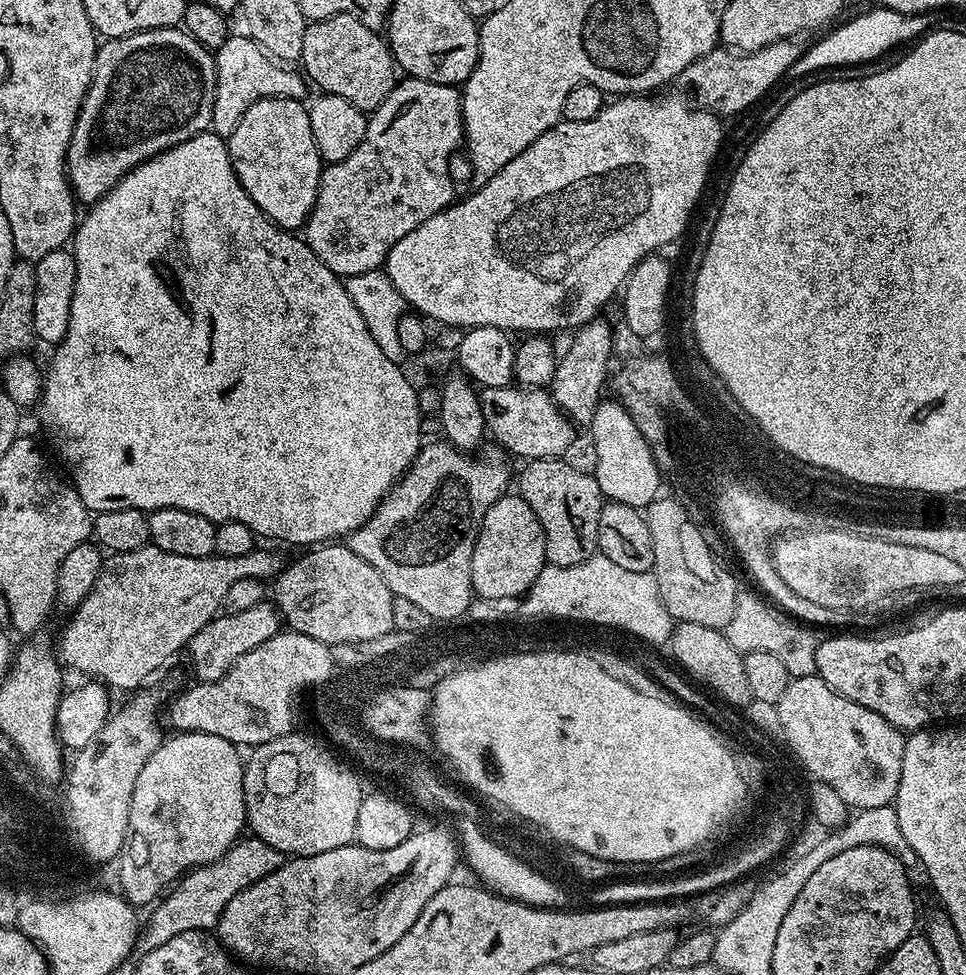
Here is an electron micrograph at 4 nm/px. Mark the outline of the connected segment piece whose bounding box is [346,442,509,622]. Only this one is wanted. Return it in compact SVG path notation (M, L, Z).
M425 443L421 447L408 471L384 495L371 518L346 538L348 548L382 574L393 597L401 596L416 603L421 610L426 610L426 614L430 614L433 622L463 617L472 605L472 555L480 523L486 510L490 510L490 506L494 506L494 502L509 491L509 457L503 448L491 446L477 456L468 456L472 454L465 454L455 444L439 443Z

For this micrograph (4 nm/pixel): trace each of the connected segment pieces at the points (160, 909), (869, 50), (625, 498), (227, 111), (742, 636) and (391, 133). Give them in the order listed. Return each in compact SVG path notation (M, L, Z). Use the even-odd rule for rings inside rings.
M238 839L212 864L195 867L176 880L171 891L151 909L153 912L148 924L146 920L141 927L134 949L137 957L154 950L154 946L162 946L162 942L170 942L170 938L174 938L174 934L186 934L186 930L207 932L215 929L219 925L222 910L226 910L226 902L230 902L230 898L234 898L234 894L246 890L246 886L266 878L266 874L280 868L281 852L274 850L274 846L266 846L266 842L261 840L247 839Z
M880 6L878 10L866 12L842 25L833 27L824 38L816 44L810 44L803 55L794 62L789 77L800 79L807 73L818 69L848 67L852 64L863 64L873 60L874 57L885 55L890 48L896 47L904 42L909 43L931 29L930 24L937 18L935 13L924 13L920 16L898 14Z
M604 398L594 410L590 431L592 448L596 451L594 475L600 487L600 495L614 503L625 503L626 506L639 510L647 508L648 503L657 499L661 491L659 488L662 487L662 473L655 464L651 446L642 436L634 418L617 399Z
M247 34L229 35L228 40L222 42L220 48L215 49L214 55L216 57L216 93L211 131L217 136L227 138L232 132L232 127L242 118L242 114L246 114L248 107L268 96L281 96L287 100L298 101L305 99L304 95L309 88L305 77L299 71L296 73L292 69L295 67L285 66L281 61L272 59Z
M737 595L734 606L734 618L722 630L724 637L739 652L765 652L774 654L774 658L786 665L789 677L811 676L816 670L816 645L818 636L807 624L792 619L786 612L781 612L775 604L756 596Z
M401 79L396 89L367 117L366 134L360 145L349 156L329 163L321 171L316 201L304 223L302 236L334 275L347 278L377 271L387 261L394 242L406 238L426 218L453 203L456 188L452 185L452 168L448 163L456 147L464 144L461 95L461 89L451 84Z

